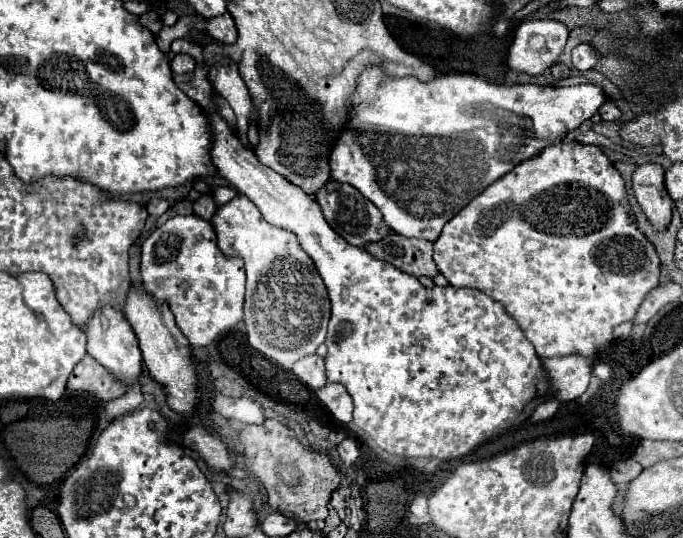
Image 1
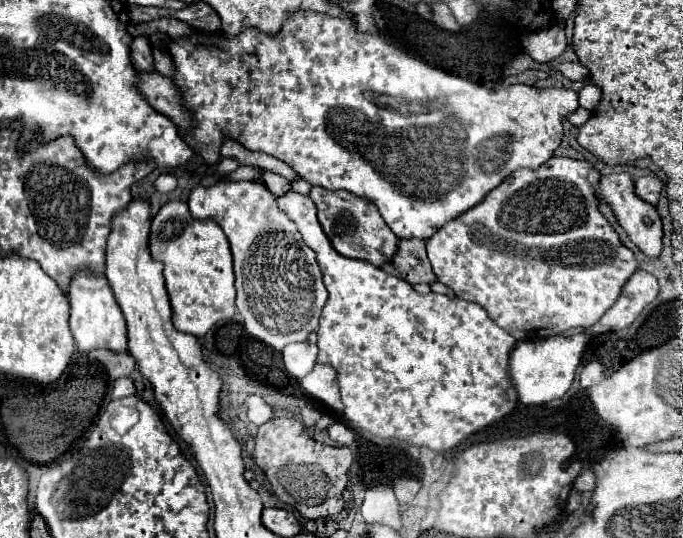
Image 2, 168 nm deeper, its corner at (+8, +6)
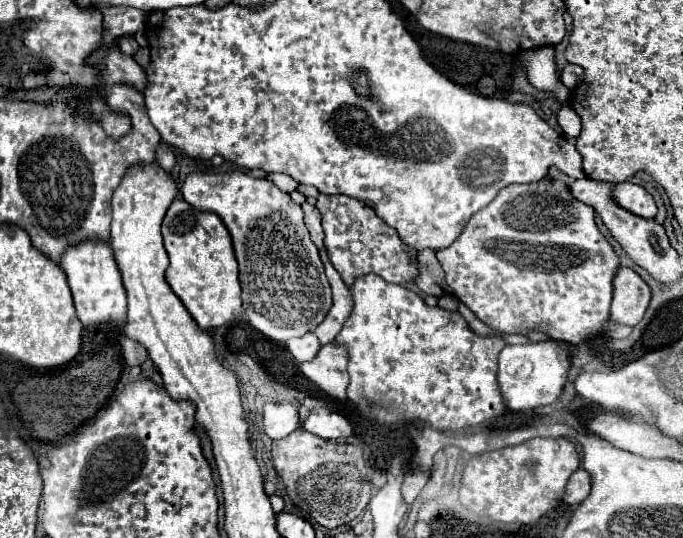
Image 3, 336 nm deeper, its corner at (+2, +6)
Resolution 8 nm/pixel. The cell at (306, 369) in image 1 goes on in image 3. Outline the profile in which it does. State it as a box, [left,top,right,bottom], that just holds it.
[286,332,322,364]

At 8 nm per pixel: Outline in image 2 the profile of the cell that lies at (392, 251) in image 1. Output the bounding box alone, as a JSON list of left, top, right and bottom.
[392,238,436,286]

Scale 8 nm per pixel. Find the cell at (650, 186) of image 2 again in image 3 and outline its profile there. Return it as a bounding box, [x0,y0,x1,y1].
[612,182,658,218]

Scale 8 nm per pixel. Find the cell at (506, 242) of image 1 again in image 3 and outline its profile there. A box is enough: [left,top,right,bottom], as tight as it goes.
[436,180,620,344]

